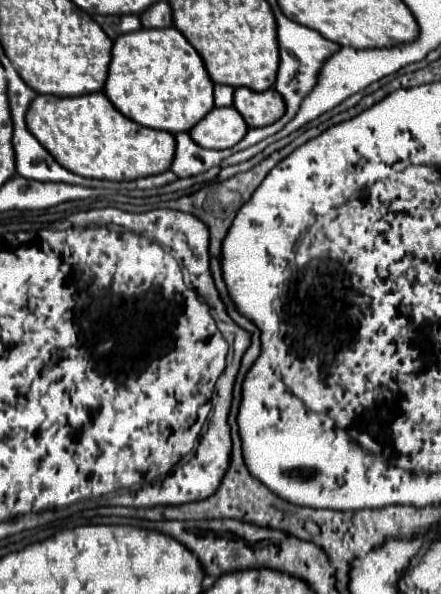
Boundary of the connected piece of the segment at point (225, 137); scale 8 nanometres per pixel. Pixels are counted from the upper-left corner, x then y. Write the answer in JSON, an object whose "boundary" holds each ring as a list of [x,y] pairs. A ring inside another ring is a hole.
{"boundary":[[[212,108],[188,134],[202,148],[224,150],[238,144],[246,132],[248,126],[236,108]]]}

